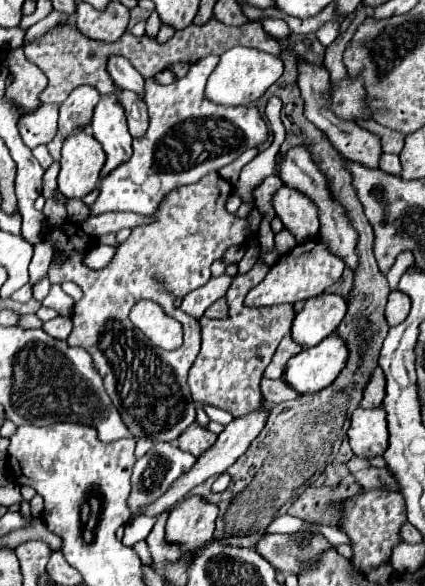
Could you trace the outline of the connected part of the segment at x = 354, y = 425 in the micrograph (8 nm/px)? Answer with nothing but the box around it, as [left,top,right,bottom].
[347,407,389,459]

